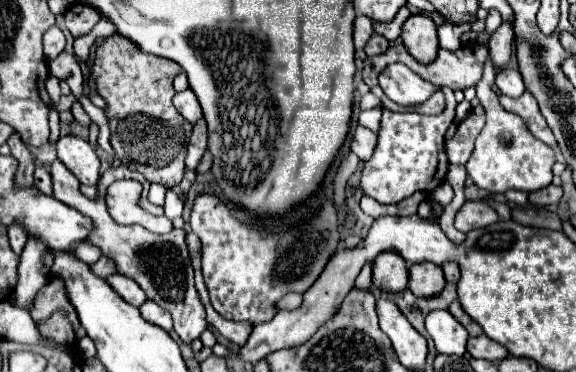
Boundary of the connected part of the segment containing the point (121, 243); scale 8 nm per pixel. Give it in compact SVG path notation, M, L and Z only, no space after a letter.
M55 160L51 164L51 176L53 176L53 196L91 218L93 228L91 228L89 236L85 238L85 242L99 246L103 250L103 254L117 264L119 274L135 280L145 290L149 300L157 302L163 310L171 312L173 330L179 334L179 338L183 342L191 344L191 340L199 338L199 334L207 328L207 322L205 322L205 310L199 302L195 282L193 282L193 266L191 266L189 250L185 244L185 230L175 228L169 234L153 234L153 232L145 230L143 226L119 226L117 222L111 220L111 216L105 208L105 195L109 184L115 182L115 178L117 180L119 178L133 178L133 180L139 180L143 185L139 200L140 206L150 214L162 216L164 214L163 207L155 206L147 200L149 182L145 180L145 176L141 176L135 170L129 170L127 166L119 166L117 170L109 168L102 174L98 182L95 198L87 198L79 192L79 182L59 160Z

